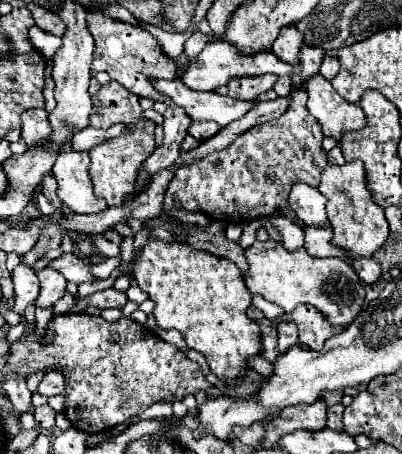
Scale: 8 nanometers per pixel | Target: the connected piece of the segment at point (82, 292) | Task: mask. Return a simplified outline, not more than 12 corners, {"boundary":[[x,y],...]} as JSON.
{"boundary":[[116,268],[106,280],[96,280],[78,285],[78,294],[89,294],[113,286],[124,272]]}

